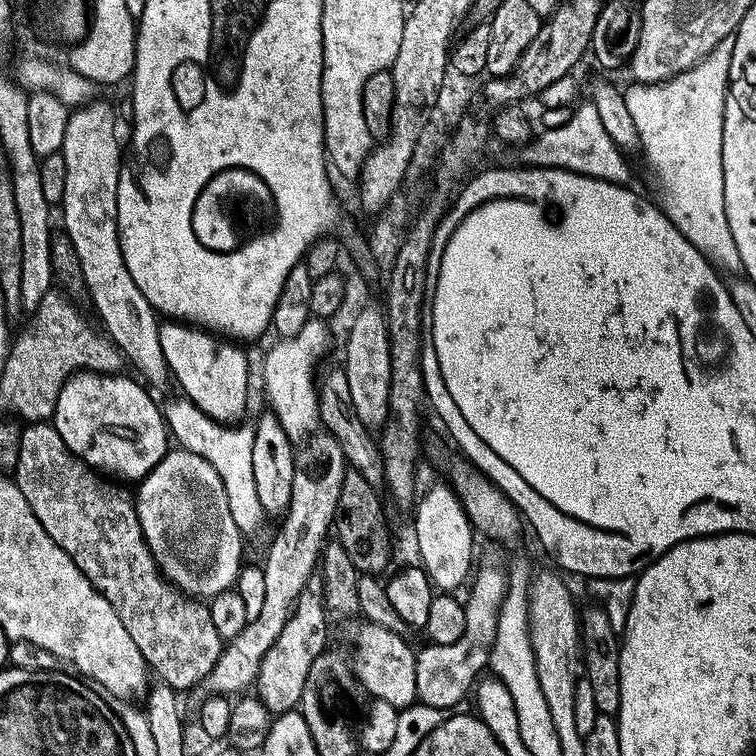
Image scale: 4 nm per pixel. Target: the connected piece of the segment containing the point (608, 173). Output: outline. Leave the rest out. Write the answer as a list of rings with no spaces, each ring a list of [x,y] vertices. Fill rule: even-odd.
[[[585,102],[580,109],[577,107],[562,126],[543,129],[539,134],[533,135],[523,145],[525,165],[533,168],[564,168],[567,172],[598,178],[611,184],[629,183],[625,153],[607,134],[598,110],[591,102]]]

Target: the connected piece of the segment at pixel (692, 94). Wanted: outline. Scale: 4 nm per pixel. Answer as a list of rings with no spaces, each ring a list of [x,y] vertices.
[[[732,36],[722,38],[722,42],[718,42],[718,46],[714,46],[714,50],[710,50],[708,54],[699,60],[693,68],[688,68],[685,72],[680,72],[676,76],[671,76],[669,80],[661,80],[658,84],[641,84],[633,83],[633,87],[629,91],[623,93],[626,106],[629,107],[630,117],[634,120],[634,126],[637,127],[638,138],[640,139],[640,147],[642,155],[648,159],[650,167],[656,171],[656,180],[660,183],[660,188],[664,191],[664,204],[662,203],[662,211],[666,213],[672,220],[672,225],[686,237],[701,252],[713,268],[723,273],[729,272],[730,277],[736,278],[742,272],[742,258],[738,254],[738,246],[734,246],[734,238],[730,234],[730,222],[726,222],[726,206],[724,205],[724,179],[722,178],[722,130],[724,129],[724,99],[728,93],[728,75],[730,74],[730,58],[734,54],[734,39]]]

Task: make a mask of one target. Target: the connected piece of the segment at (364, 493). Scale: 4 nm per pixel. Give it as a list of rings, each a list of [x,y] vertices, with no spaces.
[[[348,470],[338,496],[334,536],[339,540],[342,550],[346,550],[350,562],[354,562],[357,573],[376,576],[388,568],[392,560],[392,536],[384,521],[384,508],[377,495],[378,488],[366,482],[362,474]]]

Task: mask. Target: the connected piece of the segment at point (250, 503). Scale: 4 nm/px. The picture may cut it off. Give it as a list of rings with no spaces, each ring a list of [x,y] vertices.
[[[179,399],[170,401],[168,405],[165,403],[162,408],[171,439],[187,452],[206,458],[206,462],[210,462],[210,466],[218,470],[218,478],[222,478],[222,486],[230,502],[230,514],[234,514],[234,522],[240,527],[241,533],[254,531],[259,526],[260,519],[265,519],[266,513],[262,502],[258,502],[256,471],[252,461],[253,433],[231,432],[231,427],[209,418],[201,408],[194,406],[191,400]]]

